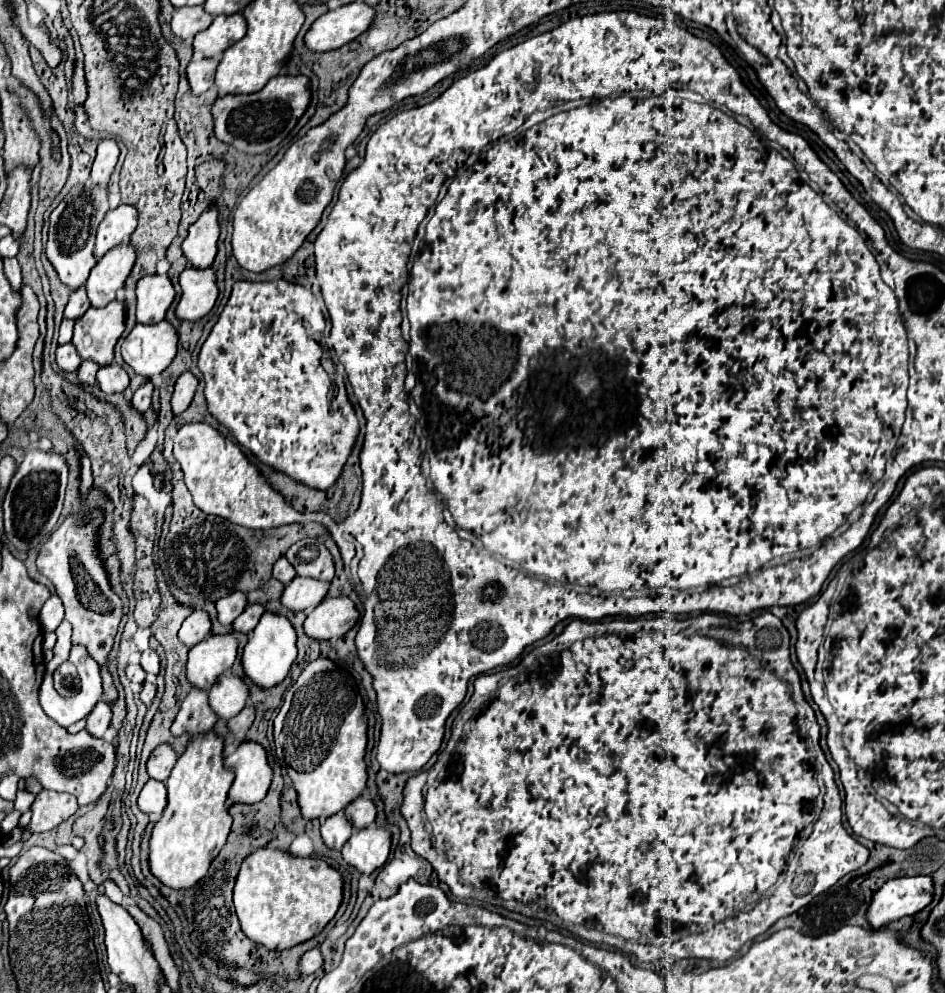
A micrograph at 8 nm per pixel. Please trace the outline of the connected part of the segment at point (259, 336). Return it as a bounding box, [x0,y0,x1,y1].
[198,282,358,490]

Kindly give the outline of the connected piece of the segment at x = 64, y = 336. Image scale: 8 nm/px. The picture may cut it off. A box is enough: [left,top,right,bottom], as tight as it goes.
[58,318,74,344]

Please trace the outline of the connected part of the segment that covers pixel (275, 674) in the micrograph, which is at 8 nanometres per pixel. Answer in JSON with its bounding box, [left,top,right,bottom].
[242,612,296,690]

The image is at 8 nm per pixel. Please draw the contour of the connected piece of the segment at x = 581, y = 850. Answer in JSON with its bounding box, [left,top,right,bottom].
[402,612,870,962]

